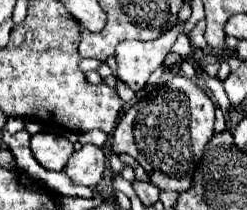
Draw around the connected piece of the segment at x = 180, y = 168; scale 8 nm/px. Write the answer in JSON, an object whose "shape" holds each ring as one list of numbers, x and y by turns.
{"shape":[[177,74,171,80,167,80,165,84,157,86,153,92,149,92,145,98,141,98,137,104,133,104,123,114,123,118,119,120,119,124,111,136,111,148,115,154,125,152,125,154,133,156,147,170,147,174,151,176,151,182,157,188,183,192,191,186,191,178,193,178,199,158,203,156,203,148,215,134,213,126,215,126,215,104,211,102,211,98,193,80]]}

